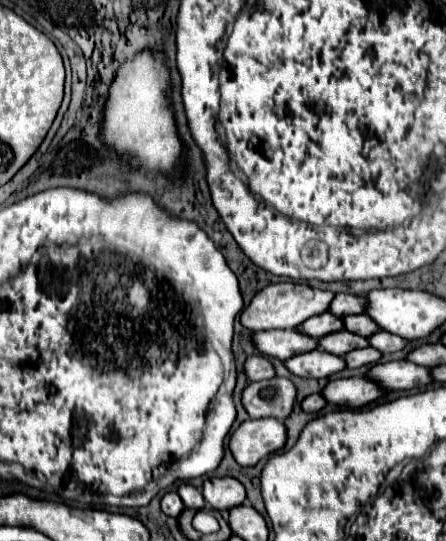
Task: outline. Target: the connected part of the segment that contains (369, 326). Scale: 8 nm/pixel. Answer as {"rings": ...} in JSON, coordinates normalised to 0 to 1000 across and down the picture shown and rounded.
{"rings":[[[809,580],[809,584],[774,584],[769,595],[774,595],[774,606],[778,606],[783,614],[796,614],[796,617],[818,621],[818,625],[823,625],[823,621],[836,621],[841,614],[854,610],[854,606],[845,606],[841,591],[827,588],[823,580]]]}

